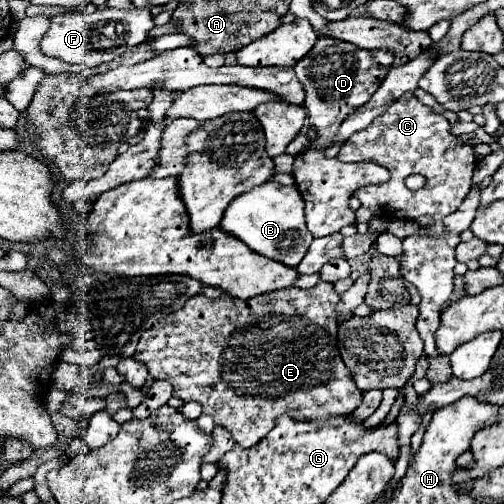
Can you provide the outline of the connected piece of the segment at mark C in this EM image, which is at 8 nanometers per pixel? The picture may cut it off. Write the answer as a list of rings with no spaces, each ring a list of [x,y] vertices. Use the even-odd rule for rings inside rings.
[[[413,93],[403,95],[401,99],[397,99],[383,115],[379,115],[369,127],[365,127],[363,131],[351,135],[351,139],[347,139],[337,155],[339,161],[375,161],[383,167],[387,167],[391,171],[391,179],[385,185],[379,187],[365,187],[365,189],[357,189],[353,195],[361,201],[363,207],[371,209],[377,217],[385,217],[385,219],[407,219],[407,221],[415,221],[421,225],[419,235],[423,237],[443,237],[447,233],[447,227],[443,225],[443,217],[455,213],[463,199],[469,193],[469,183],[471,183],[471,175],[475,169],[475,153],[473,153],[473,145],[469,143],[459,143],[457,137],[451,133],[451,123],[443,117],[433,113],[429,107],[425,107]],[[407,175],[425,175],[427,183],[423,189],[419,191],[411,191],[405,187],[405,177]]]

